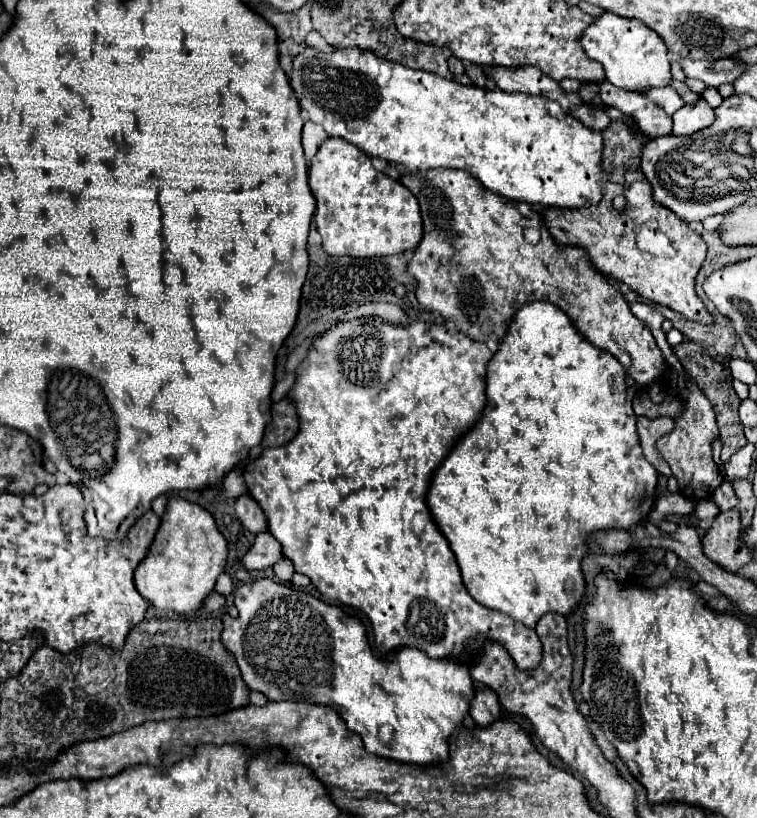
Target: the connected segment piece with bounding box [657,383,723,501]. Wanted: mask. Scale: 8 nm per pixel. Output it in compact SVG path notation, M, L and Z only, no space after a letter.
M687 383L687 387L689 395L685 401L685 411L675 419L675 429L657 441L657 449L661 457L669 463L679 483L679 493L691 501L699 501L709 499L713 491L723 483L723 471L715 465L711 453L711 443L719 435L719 431L709 399L697 389L697 385Z

